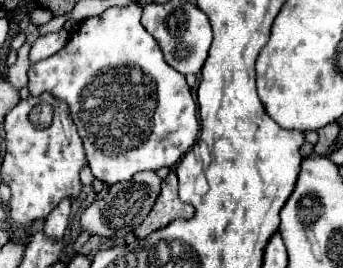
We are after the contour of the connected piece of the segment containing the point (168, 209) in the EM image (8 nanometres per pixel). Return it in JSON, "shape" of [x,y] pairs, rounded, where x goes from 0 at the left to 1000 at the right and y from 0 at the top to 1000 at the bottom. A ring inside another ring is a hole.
{"shape":[[[496,634],[496,649],[472,672],[472,709],[449,776],[420,813],[420,828],[391,858],[391,881],[402,896],[426,888],[437,866],[478,851],[519,813],[560,813],[560,806],[566,806],[566,769],[536,761],[519,739],[519,664],[513,664],[513,642]]]}

